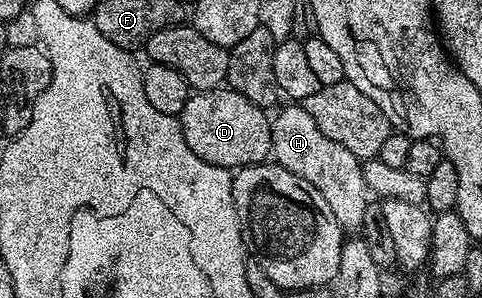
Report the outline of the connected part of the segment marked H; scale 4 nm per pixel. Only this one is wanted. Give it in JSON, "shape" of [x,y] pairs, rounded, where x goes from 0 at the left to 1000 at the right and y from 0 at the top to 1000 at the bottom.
{"shape":[[[598,352],[564,399],[564,517],[562,530],[591,560],[602,581],[643,607],[660,648],[668,648],[676,688],[685,688],[685,715],[701,742],[707,768],[722,782],[747,775],[751,728],[759,728],[759,701],[768,678],[768,644],[759,621],[749,537],[726,513],[726,500],[701,487],[701,473],[685,473],[668,433],[660,433],[651,393],[635,379],[627,352]]]}

